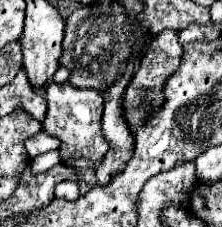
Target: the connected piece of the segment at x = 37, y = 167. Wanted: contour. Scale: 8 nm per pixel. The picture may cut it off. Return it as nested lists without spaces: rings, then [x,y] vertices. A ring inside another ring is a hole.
[[[54,150],[54,152],[46,152],[46,154],[40,154],[40,156],[32,158],[30,166],[32,166],[34,174],[40,174],[40,172],[50,170],[58,162],[60,162],[60,154],[58,154],[58,150]]]

